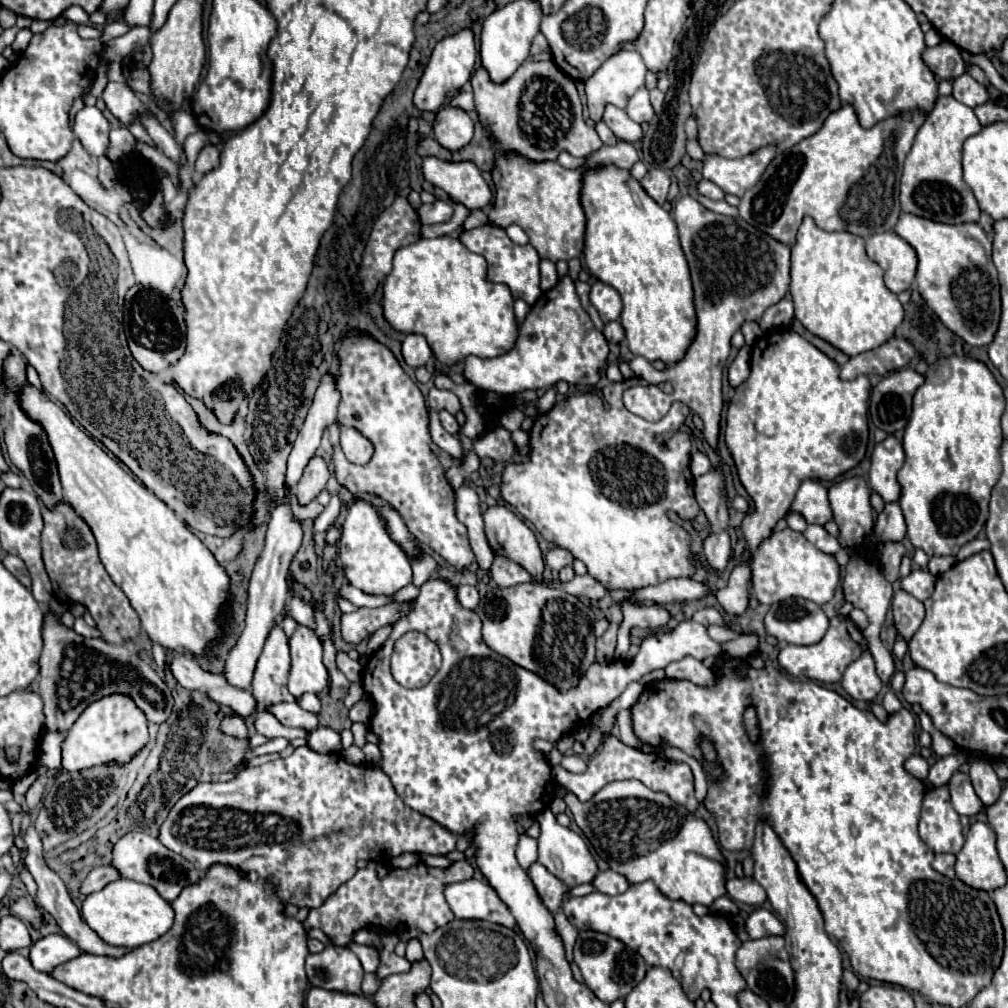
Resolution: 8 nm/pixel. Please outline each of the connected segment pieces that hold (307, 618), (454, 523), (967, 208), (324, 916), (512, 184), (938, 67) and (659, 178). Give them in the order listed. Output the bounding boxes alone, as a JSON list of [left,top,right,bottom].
[[284,598,316,628],[328,334,474,570],[900,96,982,224],[304,860,474,946],[488,156,586,262],[922,44,966,80],[640,168,670,206]]

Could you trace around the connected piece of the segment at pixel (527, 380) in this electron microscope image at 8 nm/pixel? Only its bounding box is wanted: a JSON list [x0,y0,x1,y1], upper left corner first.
[464,276,608,396]

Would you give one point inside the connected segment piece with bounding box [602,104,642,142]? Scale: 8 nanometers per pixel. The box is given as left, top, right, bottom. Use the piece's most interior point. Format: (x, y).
(617, 120)

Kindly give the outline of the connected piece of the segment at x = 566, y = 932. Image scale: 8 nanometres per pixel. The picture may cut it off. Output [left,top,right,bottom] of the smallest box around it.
[554,912,578,963]

